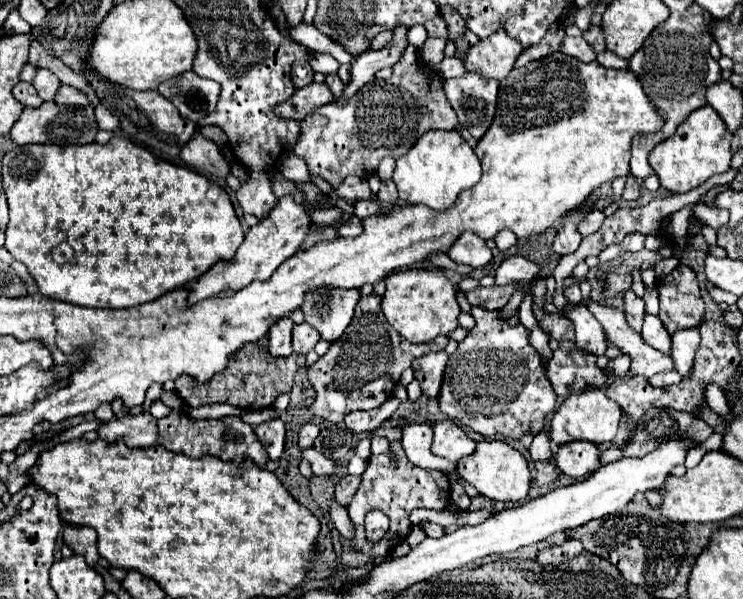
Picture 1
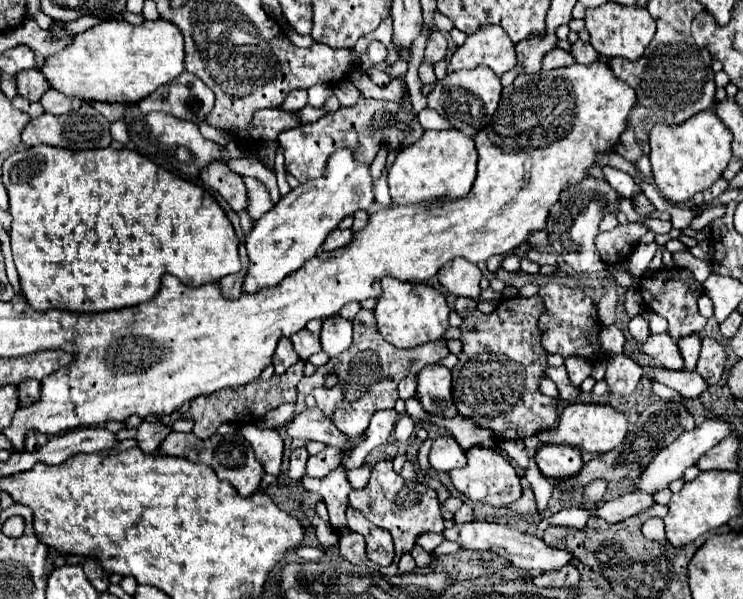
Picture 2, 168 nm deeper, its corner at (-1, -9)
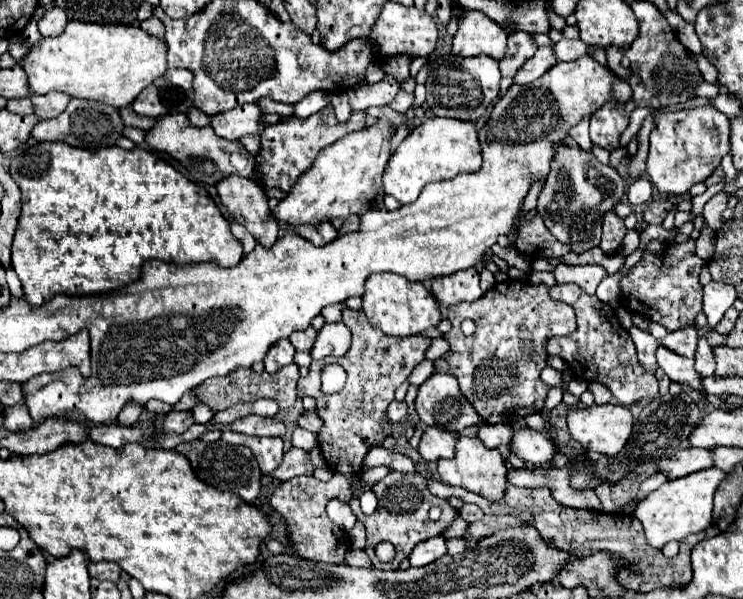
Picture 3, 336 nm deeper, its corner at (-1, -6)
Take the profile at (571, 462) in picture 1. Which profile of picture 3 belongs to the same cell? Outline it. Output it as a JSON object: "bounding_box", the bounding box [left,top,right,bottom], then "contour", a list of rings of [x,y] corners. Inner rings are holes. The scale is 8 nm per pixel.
{"bounding_box":[509,427,557,465],"contour":[[[521,427],[513,431],[509,447],[511,447],[511,453],[515,453],[517,457],[525,459],[531,465],[551,463],[557,453],[557,447],[553,441],[549,441],[543,433],[533,431],[529,427]]]}

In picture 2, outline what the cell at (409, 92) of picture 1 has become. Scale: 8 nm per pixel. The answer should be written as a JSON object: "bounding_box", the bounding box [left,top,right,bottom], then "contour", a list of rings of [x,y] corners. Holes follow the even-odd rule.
{"bounding_box":[279,94,425,184],"contour":[[[405,94],[399,104],[391,100],[359,98],[359,102],[351,108],[339,108],[337,112],[331,112],[317,122],[309,122],[279,134],[279,144],[283,146],[287,172],[303,184],[311,178],[323,176],[327,160],[341,148],[351,148],[357,160],[363,160],[363,164],[371,164],[379,154],[381,144],[387,146],[387,152],[399,152],[401,148],[415,144],[419,136],[423,136],[423,132],[425,130],[421,128],[411,108],[411,98]]]}

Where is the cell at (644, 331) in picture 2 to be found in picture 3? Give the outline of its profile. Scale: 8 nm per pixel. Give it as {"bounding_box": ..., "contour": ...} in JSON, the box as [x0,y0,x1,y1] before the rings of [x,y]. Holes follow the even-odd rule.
{"bounding_box":[629,327,659,369],"contour":[[[631,327],[631,329],[629,329],[629,333],[631,333],[633,341],[635,341],[639,363],[641,363],[643,367],[657,369],[655,349],[659,347],[659,341],[657,341],[649,331],[641,331],[641,329],[637,329],[637,327]]]}

